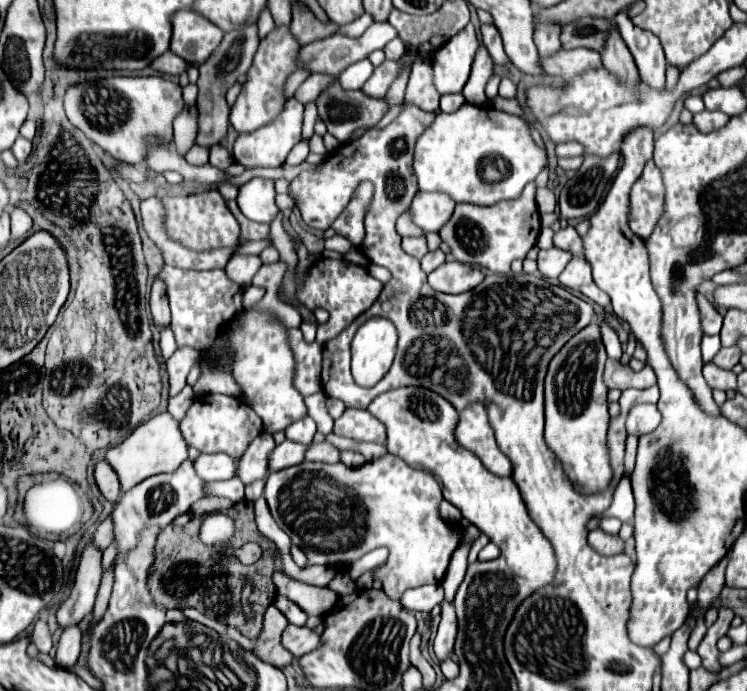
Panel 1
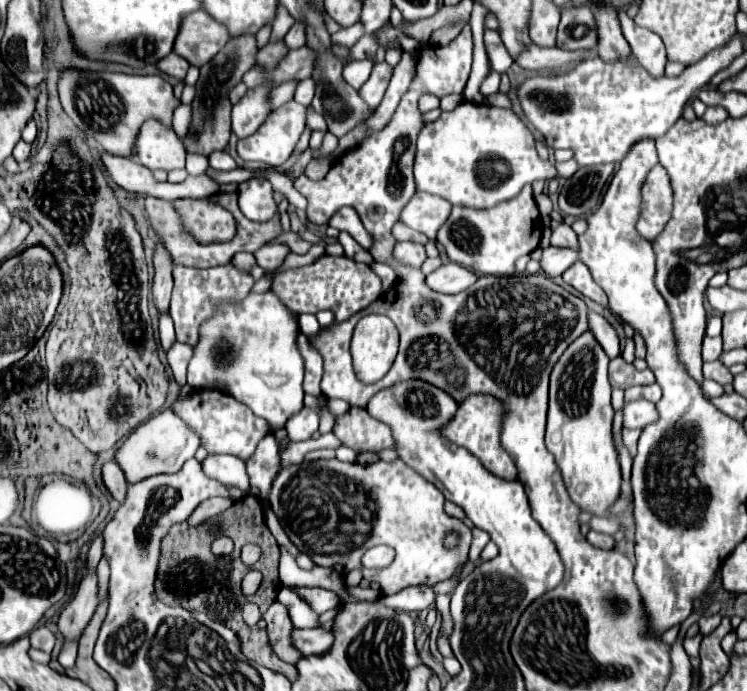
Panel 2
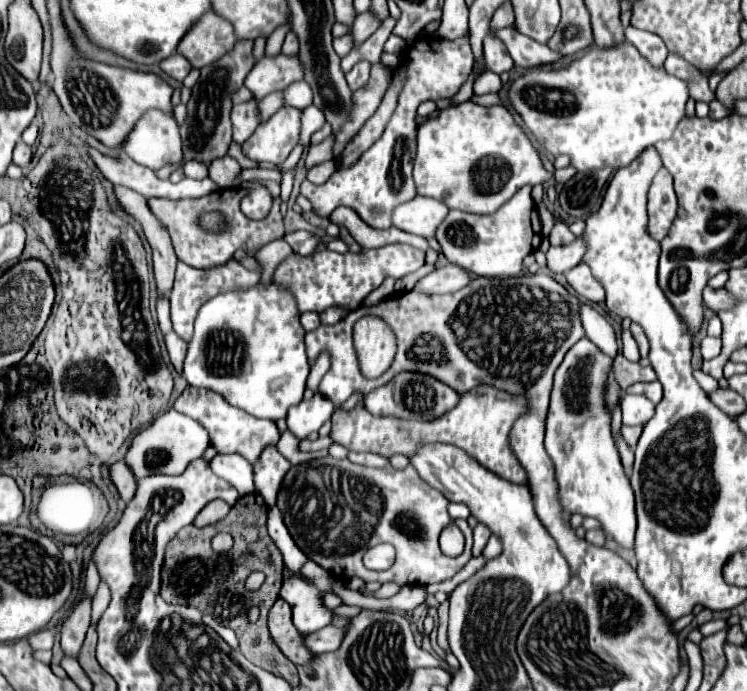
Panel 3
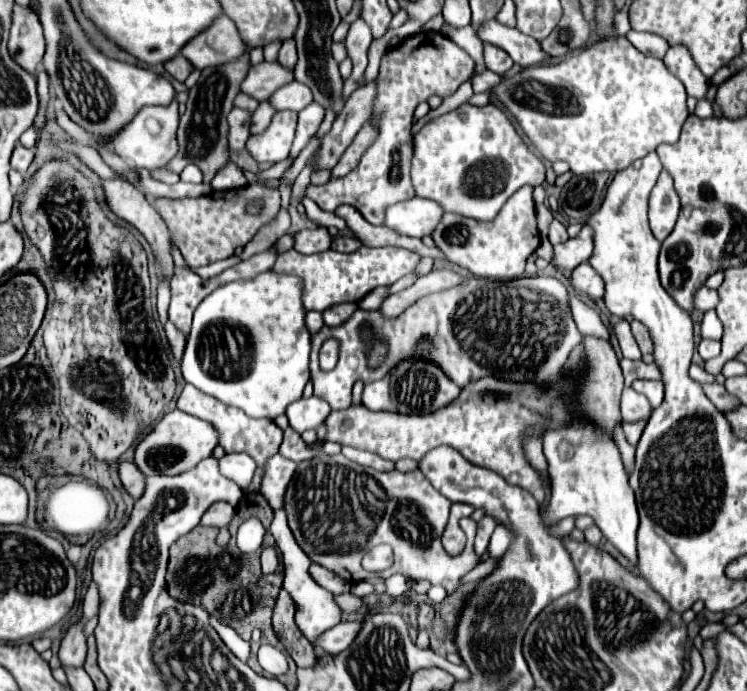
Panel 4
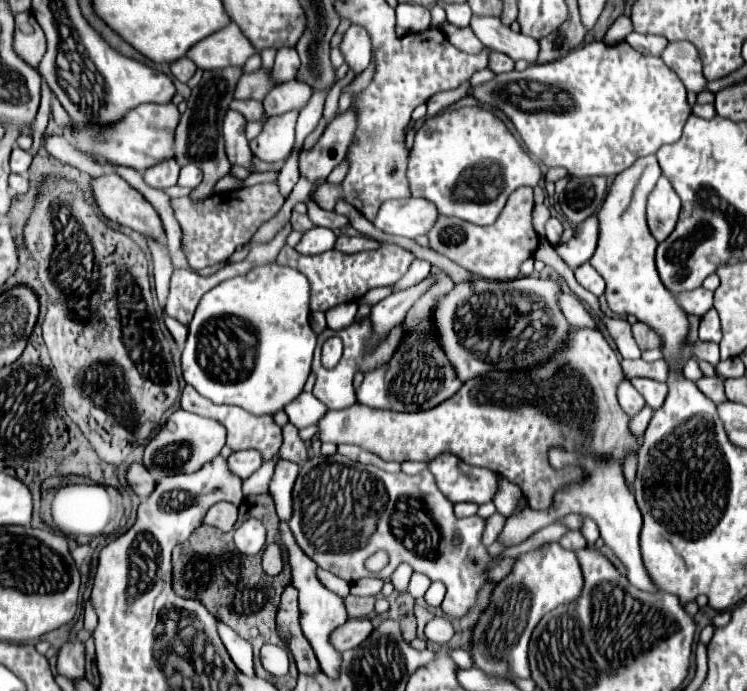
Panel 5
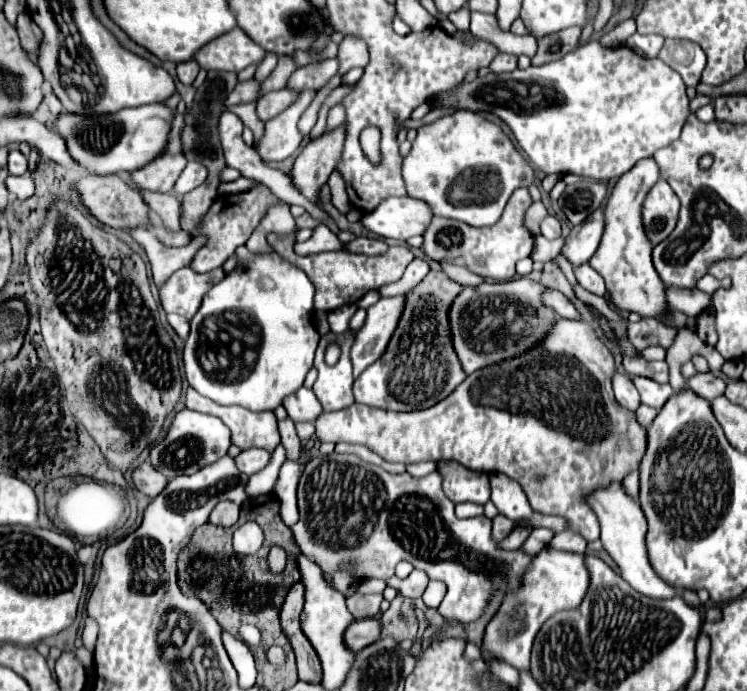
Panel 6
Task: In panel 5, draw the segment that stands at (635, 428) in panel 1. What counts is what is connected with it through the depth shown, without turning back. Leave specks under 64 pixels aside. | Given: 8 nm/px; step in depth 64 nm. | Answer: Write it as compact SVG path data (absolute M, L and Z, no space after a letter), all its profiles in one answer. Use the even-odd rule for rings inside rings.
M624 380L624 382L620 384L620 388L618 388L618 402L620 402L622 410L624 410L630 418L636 416L636 414L646 406L642 394L638 394L636 388L634 388L628 380Z

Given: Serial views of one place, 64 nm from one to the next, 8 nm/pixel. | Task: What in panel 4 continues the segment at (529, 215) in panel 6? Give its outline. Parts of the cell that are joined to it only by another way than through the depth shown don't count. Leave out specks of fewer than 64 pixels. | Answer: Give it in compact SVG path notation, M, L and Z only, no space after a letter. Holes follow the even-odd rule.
M538 206L536 218L538 218L538 230L540 230L540 234L546 236L548 234L548 226L552 222L552 212L546 206Z

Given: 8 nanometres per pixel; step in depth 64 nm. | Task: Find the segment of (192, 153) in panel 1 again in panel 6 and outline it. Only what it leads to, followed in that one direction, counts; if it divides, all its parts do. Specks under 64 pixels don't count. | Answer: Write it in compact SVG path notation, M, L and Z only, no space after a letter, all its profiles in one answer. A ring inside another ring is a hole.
M188 162L186 168L182 170L182 174L180 174L180 178L178 178L178 182L176 182L176 186L174 186L172 192L178 194L178 196L182 196L182 194L194 190L196 186L200 186L206 180L206 176L208 176L208 170L202 164Z

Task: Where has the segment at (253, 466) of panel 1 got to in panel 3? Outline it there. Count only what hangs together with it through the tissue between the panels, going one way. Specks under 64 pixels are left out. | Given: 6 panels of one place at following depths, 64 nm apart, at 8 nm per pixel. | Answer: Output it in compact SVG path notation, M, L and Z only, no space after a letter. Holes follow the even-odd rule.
M266 446L254 462L254 486L256 492L264 498L266 506L276 504L276 492L280 490L280 478L284 478L284 472L288 472L290 462L280 456L280 452L272 446Z

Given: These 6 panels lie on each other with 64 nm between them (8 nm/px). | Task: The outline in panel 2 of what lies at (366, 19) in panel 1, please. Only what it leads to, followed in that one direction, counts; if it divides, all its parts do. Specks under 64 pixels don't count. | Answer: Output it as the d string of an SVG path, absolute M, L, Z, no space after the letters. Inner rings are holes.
M356 22L356 24L348 26L348 28L340 28L338 32L334 32L334 34L332 34L332 40L334 40L336 44L342 44L342 46L352 48L362 36L364 36L364 26L362 26L360 22Z

